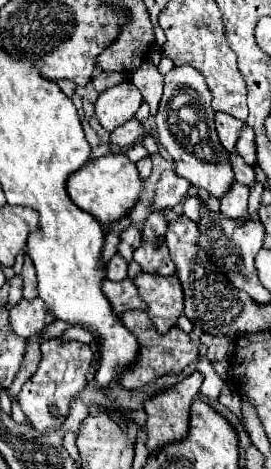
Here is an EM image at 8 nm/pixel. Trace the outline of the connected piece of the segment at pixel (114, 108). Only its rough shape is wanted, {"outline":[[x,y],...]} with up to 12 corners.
{"outline":[[123,81],[99,93],[95,115],[107,131],[133,119],[141,91]]}

